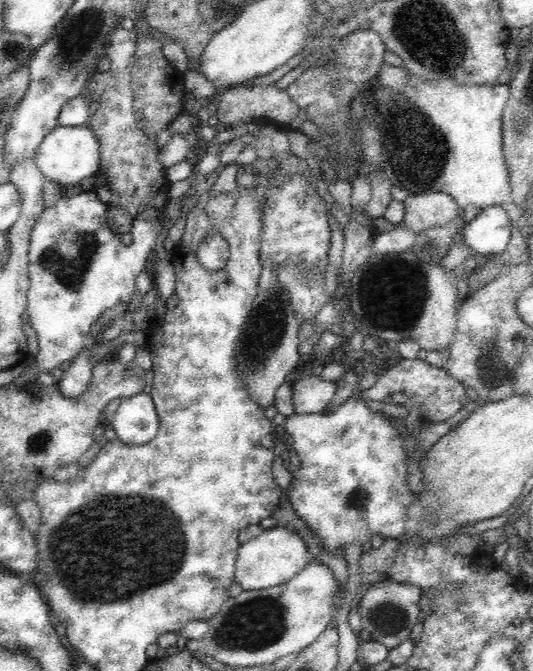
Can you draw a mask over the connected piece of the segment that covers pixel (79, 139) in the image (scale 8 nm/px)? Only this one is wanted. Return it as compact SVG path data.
M57 126L47 133L34 154L37 167L47 180L56 182L62 189L95 175L100 164L100 144L91 128L85 126Z

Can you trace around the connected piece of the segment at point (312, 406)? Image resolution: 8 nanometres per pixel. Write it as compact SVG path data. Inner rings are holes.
M302 376L299 381L291 382L292 388L292 400L294 412L298 414L312 414L325 412L325 409L329 406L332 397L336 392L336 383L322 380L319 376Z

